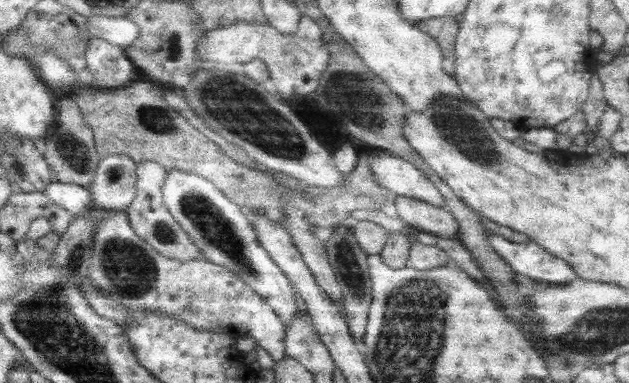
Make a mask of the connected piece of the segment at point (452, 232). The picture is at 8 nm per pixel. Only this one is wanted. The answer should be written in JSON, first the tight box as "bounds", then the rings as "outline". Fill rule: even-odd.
{"bounds":[395,196,458,240],"outline":[[[396,196],[395,204],[398,218],[405,224],[441,238],[457,240],[458,225],[447,209],[406,196]]]}

